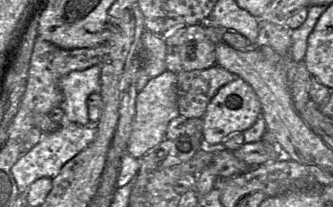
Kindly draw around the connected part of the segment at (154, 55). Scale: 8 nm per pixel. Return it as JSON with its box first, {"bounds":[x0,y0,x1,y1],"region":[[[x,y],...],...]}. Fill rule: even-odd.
{"bounds":[140,30,166,78],"region":[[[145,30],[140,38],[141,69],[149,78],[156,77],[166,70],[165,58],[164,38]]]}

